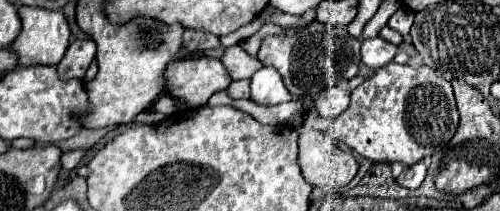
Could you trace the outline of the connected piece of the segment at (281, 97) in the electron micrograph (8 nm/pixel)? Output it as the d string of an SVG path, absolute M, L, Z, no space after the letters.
M261 67L251 77L251 99L261 105L277 105L291 101L291 93L275 67Z

